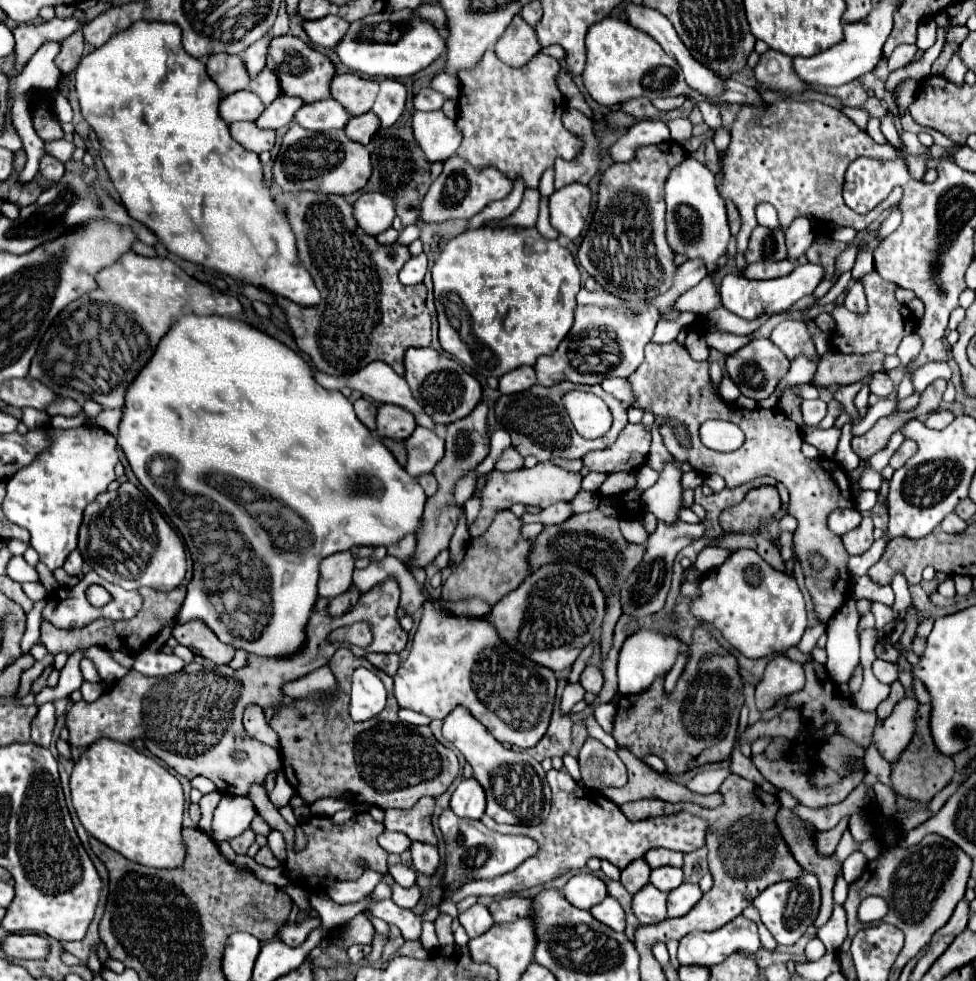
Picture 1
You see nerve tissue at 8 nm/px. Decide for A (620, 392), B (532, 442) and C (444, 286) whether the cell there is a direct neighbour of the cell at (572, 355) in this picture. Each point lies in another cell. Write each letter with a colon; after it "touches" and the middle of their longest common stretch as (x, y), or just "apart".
A: touches (613, 376)
B: touches (570, 381)
C: touches (562, 340)

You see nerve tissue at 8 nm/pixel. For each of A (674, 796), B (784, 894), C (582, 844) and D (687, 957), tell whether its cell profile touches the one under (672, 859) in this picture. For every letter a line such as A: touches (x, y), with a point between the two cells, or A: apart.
A: apart
B: apart
C: touches (663, 848)
D: apart

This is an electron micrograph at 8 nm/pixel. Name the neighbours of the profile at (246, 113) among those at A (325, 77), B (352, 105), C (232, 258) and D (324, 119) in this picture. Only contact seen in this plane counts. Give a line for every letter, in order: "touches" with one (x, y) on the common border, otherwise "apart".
A: apart
B: apart
C: touches (219, 113)
D: apart

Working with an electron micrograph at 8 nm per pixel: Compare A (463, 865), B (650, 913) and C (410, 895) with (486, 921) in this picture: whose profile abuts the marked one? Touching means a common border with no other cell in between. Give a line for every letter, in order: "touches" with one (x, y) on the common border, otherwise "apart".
A: apart
B: apart
C: apart

